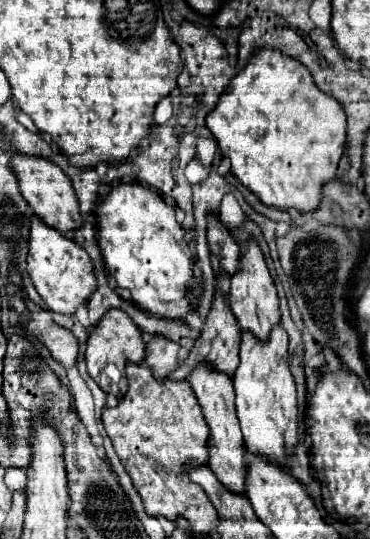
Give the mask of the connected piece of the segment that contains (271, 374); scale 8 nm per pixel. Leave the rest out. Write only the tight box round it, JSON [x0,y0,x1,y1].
[234,324,298,466]

